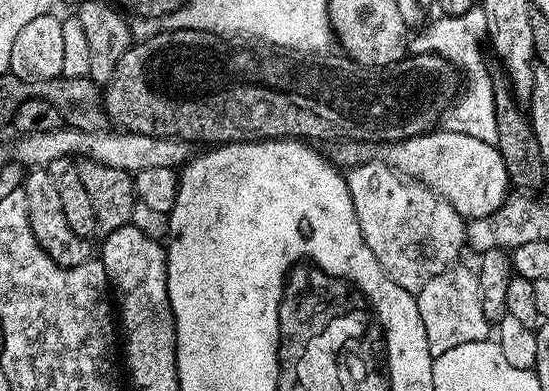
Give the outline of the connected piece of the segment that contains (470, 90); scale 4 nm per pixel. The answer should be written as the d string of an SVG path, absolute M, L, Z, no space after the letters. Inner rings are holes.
M449 18L439 19L440 26L432 30L432 38L424 38L420 42L419 49L426 54L438 54L455 64L465 74L480 74L480 78L472 78L463 87L462 93L447 107L442 118L443 129L450 132L466 132L466 136L474 136L486 144L496 146L498 140L498 127L495 120L494 90L492 88L493 71L488 70L484 63L484 54L480 51L480 38L472 31L472 18Z

